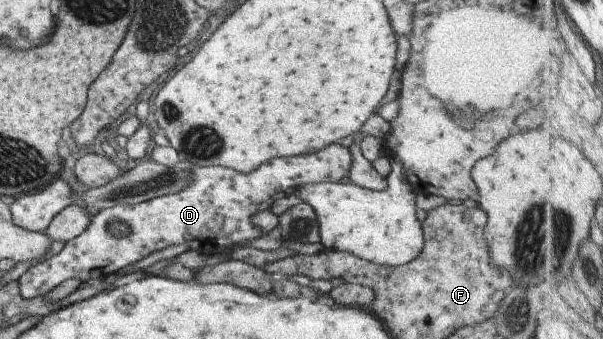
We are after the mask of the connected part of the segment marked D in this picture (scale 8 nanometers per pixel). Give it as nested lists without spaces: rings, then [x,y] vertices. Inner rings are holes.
[[[335,143],[325,147],[319,152],[303,156],[277,157],[261,163],[257,170],[243,174],[229,167],[197,166],[193,164],[193,184],[185,190],[179,190],[177,194],[161,195],[151,200],[134,205],[117,205],[101,210],[89,220],[89,226],[85,232],[68,240],[63,249],[46,261],[41,261],[27,268],[18,278],[23,298],[37,298],[43,294],[49,294],[53,288],[57,288],[61,282],[72,278],[78,278],[81,282],[97,280],[103,276],[109,276],[118,272],[129,264],[157,252],[167,246],[175,244],[203,245],[205,242],[218,243],[222,250],[241,246],[244,242],[260,238],[267,232],[261,232],[251,224],[251,218],[259,212],[267,212],[273,206],[273,202],[279,198],[287,198],[295,194],[299,186],[305,184],[336,183],[343,180],[350,173],[353,156],[349,148]]]

